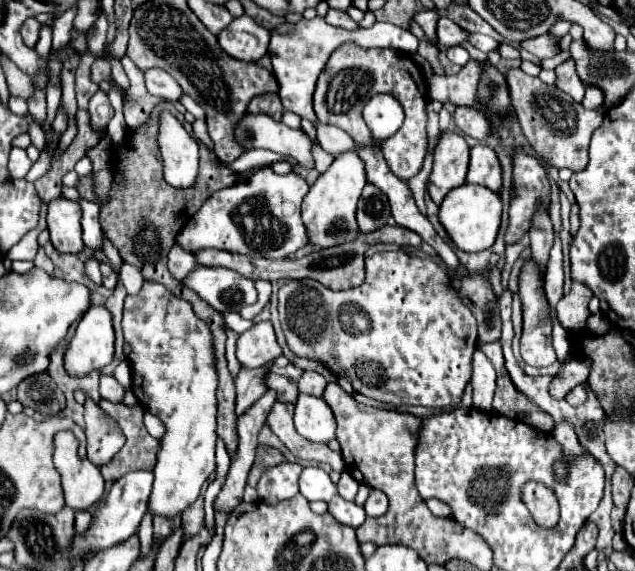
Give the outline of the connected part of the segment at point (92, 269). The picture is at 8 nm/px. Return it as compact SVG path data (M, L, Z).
M86 262L86 274L88 274L88 278L94 282L94 284L98 284L98 286L102 286L102 272L100 272L100 264L98 262Z

